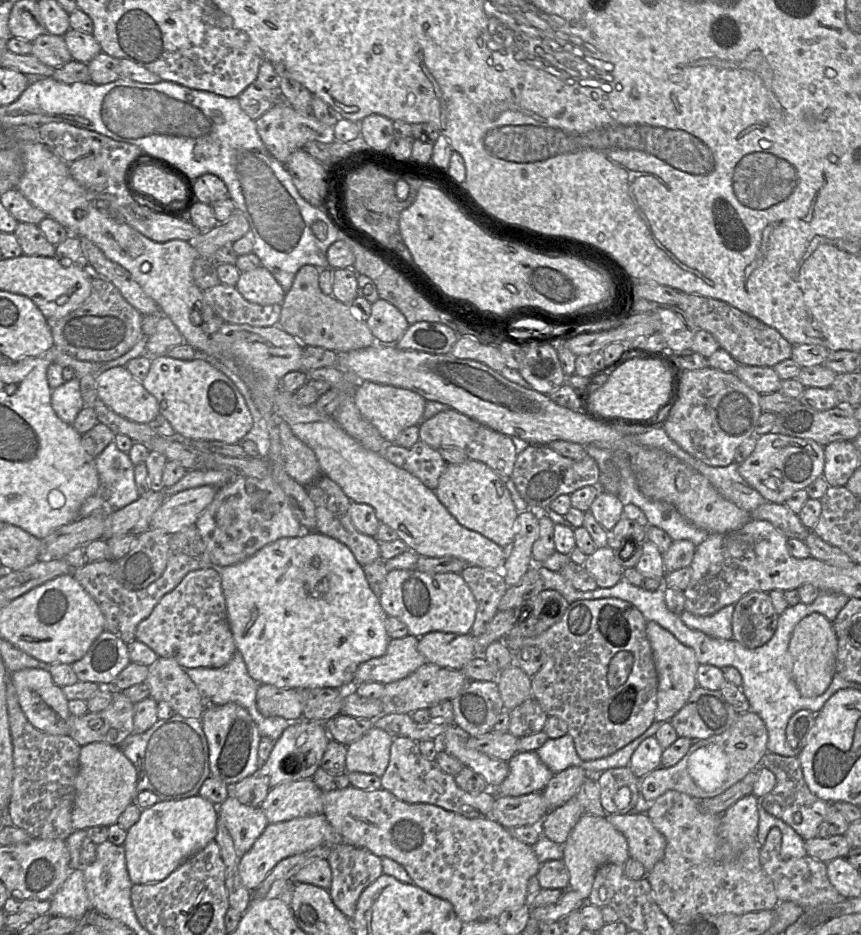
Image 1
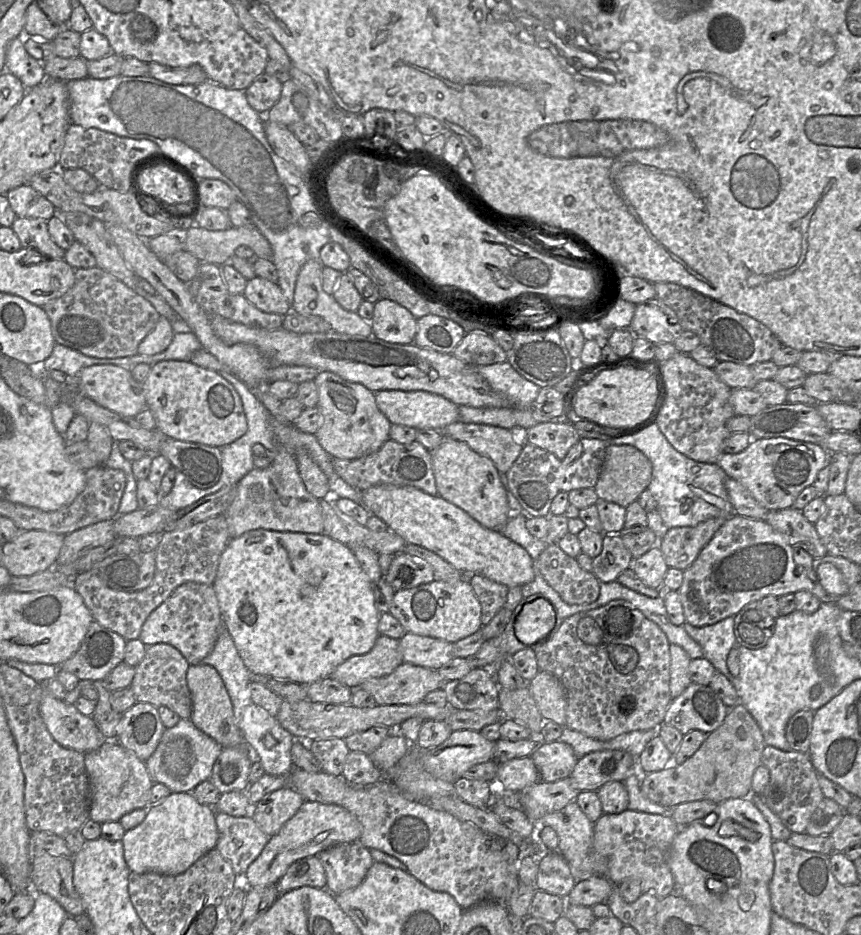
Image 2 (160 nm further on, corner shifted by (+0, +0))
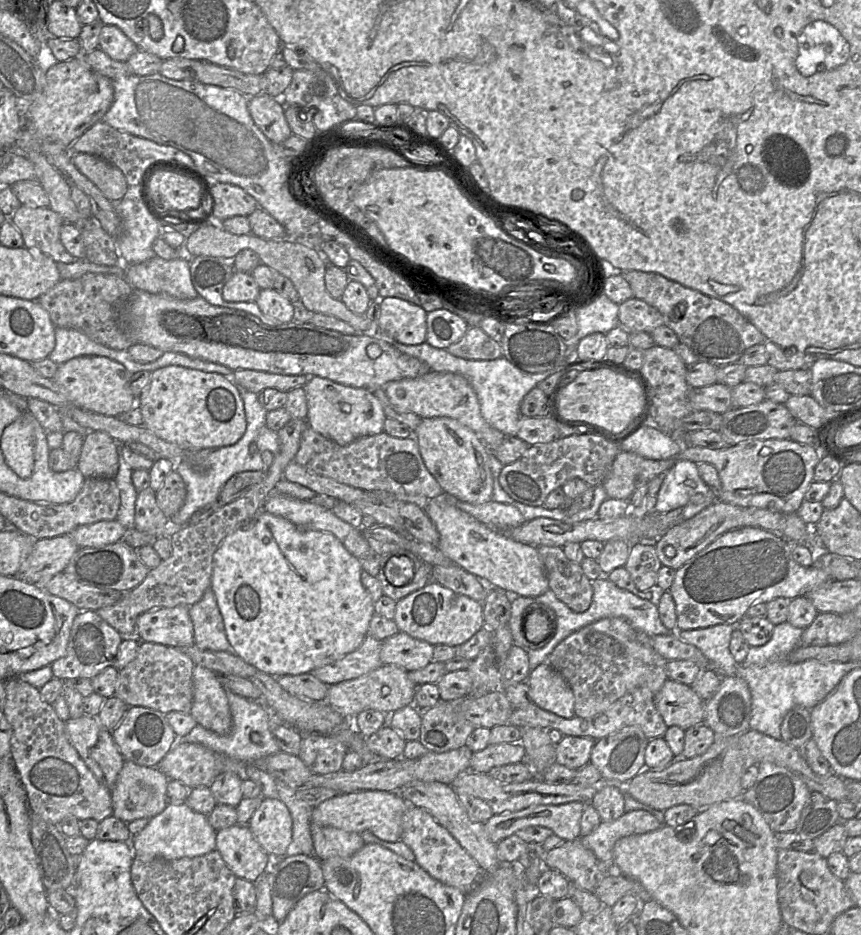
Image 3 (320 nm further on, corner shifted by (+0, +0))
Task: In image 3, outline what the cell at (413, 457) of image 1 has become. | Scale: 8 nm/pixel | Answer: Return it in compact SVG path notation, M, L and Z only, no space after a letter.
M307 426L301 434L294 461L311 472L355 488L388 494L425 496L428 499L443 496L440 484L427 470L413 437L394 438L383 431L341 446Z

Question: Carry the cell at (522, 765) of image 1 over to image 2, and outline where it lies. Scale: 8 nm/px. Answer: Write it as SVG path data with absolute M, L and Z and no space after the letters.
M562 741L540 743L530 757L543 782L568 778L579 759L573 748Z

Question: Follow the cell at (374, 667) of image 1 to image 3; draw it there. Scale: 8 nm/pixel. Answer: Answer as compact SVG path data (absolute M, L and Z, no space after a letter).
M367 635L355 651L310 673L327 685L361 677L382 666L380 659L382 641Z

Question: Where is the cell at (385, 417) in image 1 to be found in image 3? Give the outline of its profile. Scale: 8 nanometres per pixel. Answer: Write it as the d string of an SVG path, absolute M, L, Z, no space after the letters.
M430 371L417 378L391 381L384 391L397 411L411 412L420 418L449 417L473 430L493 454L503 442L505 435L490 426L482 417L475 391L462 375L450 372Z

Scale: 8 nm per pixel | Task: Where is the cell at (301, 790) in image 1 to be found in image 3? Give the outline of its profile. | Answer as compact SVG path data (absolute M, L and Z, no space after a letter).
M279 798L262 799L247 825L271 859L283 858L289 853L293 820L288 807Z

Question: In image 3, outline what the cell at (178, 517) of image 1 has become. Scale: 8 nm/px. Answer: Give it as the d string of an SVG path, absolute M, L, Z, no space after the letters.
M117 519L82 525L69 533L79 548L98 547L122 540L129 529Z

